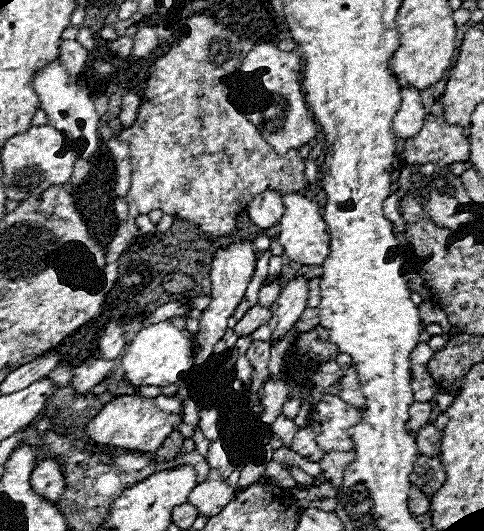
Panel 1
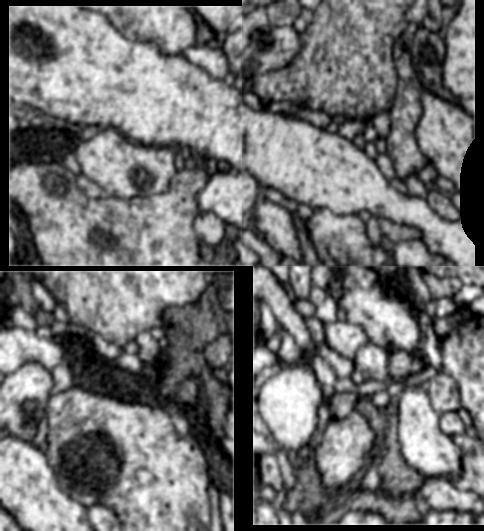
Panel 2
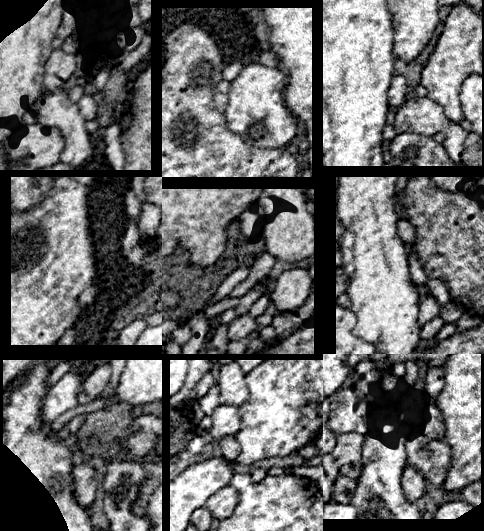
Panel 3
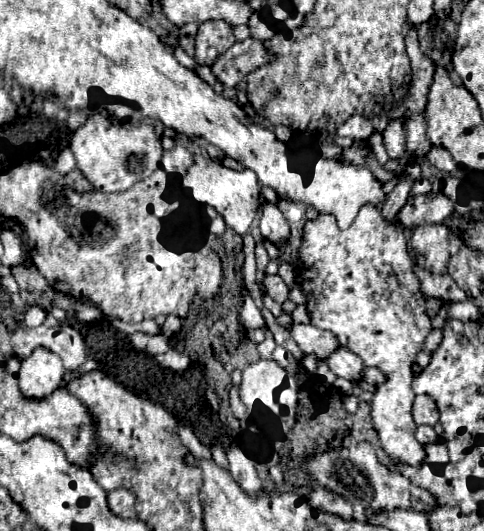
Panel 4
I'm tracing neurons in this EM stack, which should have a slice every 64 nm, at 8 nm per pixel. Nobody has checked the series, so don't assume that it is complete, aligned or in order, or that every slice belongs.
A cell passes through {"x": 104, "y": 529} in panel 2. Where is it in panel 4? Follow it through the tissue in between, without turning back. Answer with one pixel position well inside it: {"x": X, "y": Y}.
{"x": 122, "y": 503}

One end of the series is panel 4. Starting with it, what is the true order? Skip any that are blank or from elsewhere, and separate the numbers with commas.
4, 3, 2, 1

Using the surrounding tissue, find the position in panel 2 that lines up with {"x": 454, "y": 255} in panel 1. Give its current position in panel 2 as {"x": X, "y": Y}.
{"x": 324, "y": 69}

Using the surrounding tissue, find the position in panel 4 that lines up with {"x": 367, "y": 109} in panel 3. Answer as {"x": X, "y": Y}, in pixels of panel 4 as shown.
{"x": 180, "y": 80}

